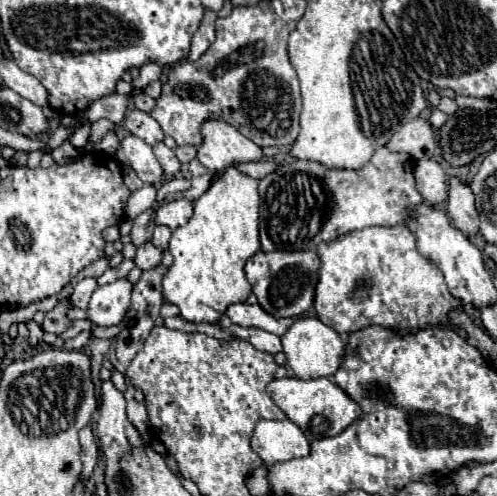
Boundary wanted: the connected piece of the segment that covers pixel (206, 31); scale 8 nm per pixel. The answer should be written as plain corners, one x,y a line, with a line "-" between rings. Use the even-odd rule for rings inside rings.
207,9
197,33
191,39
191,51
189,51
191,61
197,61
209,49
211,41
215,41
215,19
217,19
217,13

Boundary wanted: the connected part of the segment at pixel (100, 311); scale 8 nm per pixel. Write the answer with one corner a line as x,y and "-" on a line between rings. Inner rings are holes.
117,279
115,283
99,287
89,301
87,319
99,327
119,325
131,305
131,283
127,279

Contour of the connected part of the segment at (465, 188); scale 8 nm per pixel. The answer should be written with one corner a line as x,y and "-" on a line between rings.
457,175
449,177
449,199
447,213
453,219
455,227
465,235
475,235
479,231
479,213
475,209
471,187

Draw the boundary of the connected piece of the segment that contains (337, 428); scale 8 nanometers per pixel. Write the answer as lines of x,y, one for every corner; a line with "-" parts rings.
285,377
285,379
273,379
267,385
267,395
273,399
273,403
305,433
305,437
311,441
321,437
333,437
339,435
347,425
351,425
359,415
361,409
355,401
349,399
333,381
319,377
319,379
297,379
297,377

